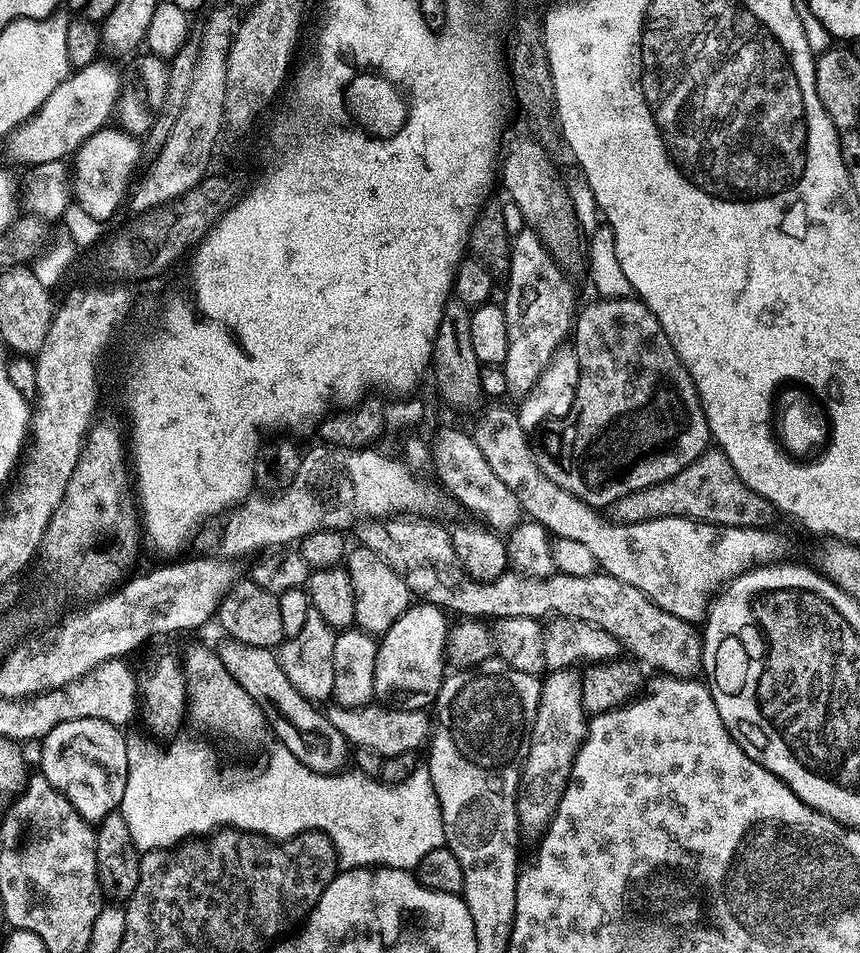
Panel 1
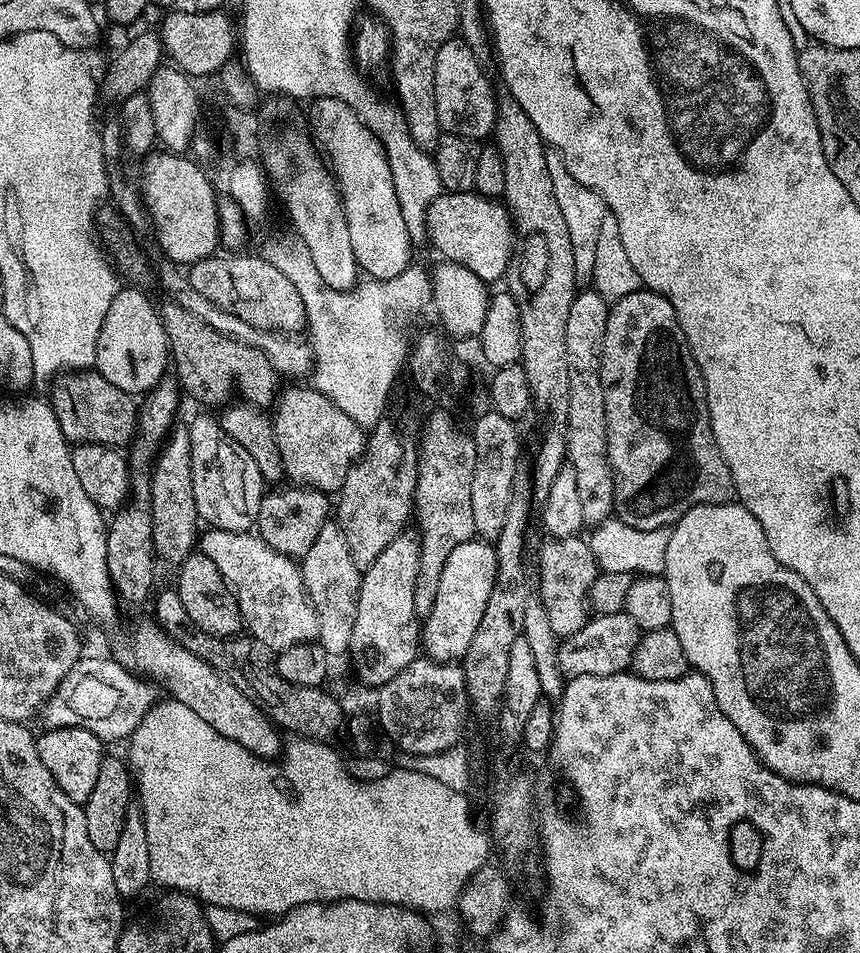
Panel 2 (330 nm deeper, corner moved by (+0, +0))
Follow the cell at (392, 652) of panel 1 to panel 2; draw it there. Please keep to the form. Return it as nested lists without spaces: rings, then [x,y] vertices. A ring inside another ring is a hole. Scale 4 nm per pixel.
[[[473,538],[462,542],[462,546],[454,546],[450,558],[446,558],[446,567],[442,569],[434,606],[422,620],[422,648],[427,659],[442,664],[463,661],[466,650],[470,650],[470,641],[478,631],[478,622],[482,622],[497,574],[498,558],[489,541]]]

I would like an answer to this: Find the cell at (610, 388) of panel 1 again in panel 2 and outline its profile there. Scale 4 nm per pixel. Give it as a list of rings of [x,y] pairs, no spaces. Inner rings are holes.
[[[641,290],[634,294],[626,294],[626,298],[615,301],[609,307],[606,318],[606,338],[600,347],[600,380],[604,383],[604,401],[606,402],[606,430],[608,431],[608,457],[614,474],[614,506],[615,519],[626,522],[626,526],[634,526],[638,530],[658,530],[677,524],[690,510],[699,504],[727,504],[736,496],[736,486],[732,483],[732,475],[714,442],[714,434],[710,426],[708,400],[704,396],[704,379],[688,349],[686,338],[680,329],[678,318],[674,314],[674,306],[665,296],[657,292]]]

